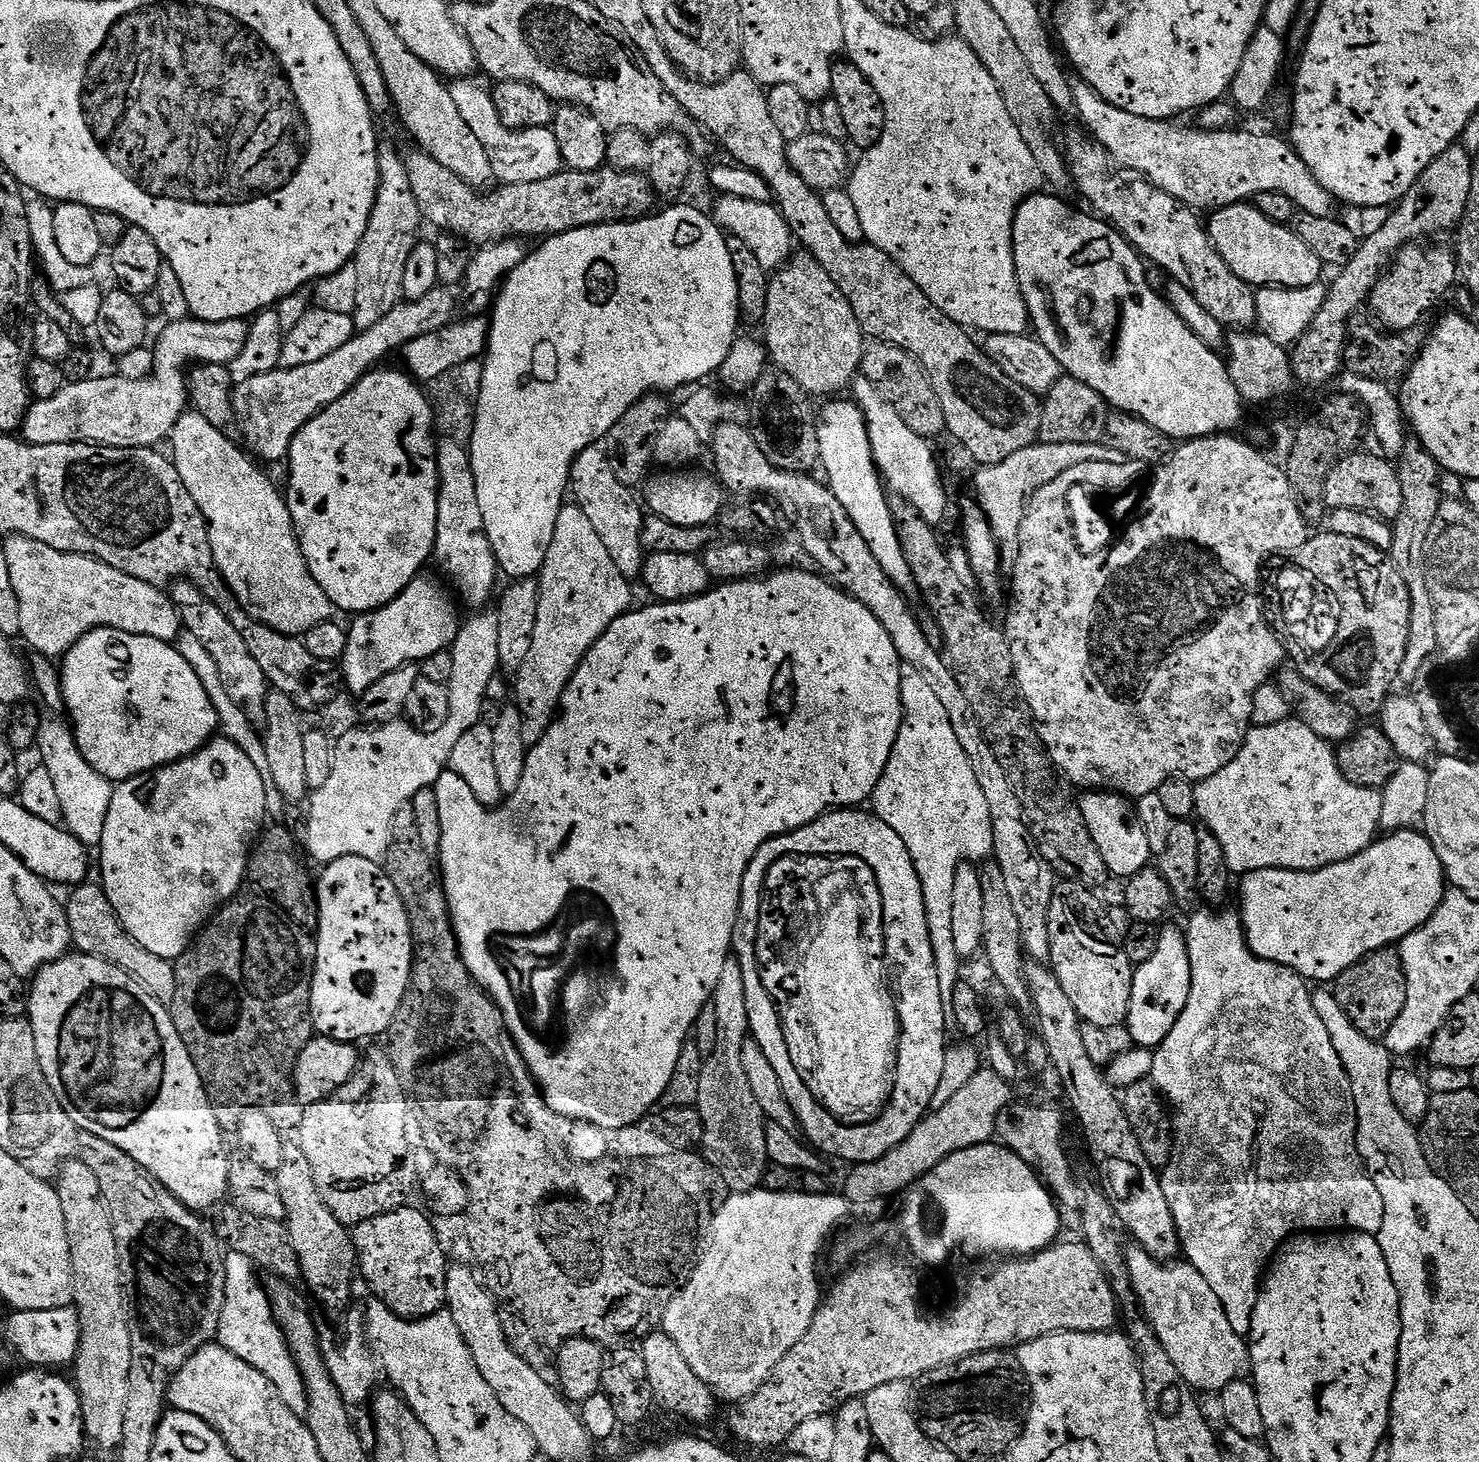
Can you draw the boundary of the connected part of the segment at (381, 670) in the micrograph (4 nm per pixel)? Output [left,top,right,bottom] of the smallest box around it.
[342,574,461,694]

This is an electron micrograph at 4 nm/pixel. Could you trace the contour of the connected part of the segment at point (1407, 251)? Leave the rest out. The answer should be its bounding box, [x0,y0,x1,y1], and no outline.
[1370,242,1458,332]

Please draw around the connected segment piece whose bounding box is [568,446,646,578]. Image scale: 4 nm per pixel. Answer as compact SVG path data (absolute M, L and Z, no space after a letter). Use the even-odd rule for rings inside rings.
M593 446L582 450L572 463L572 473L568 479L574 503L590 518L594 530L598 530L598 538L610 550L610 558L614 558L614 566L622 570L622 574L629 578L641 575L646 553L640 544L640 535L646 515L641 501L636 501L636 492L626 487L614 474L614 466L610 466L608 453L603 447Z

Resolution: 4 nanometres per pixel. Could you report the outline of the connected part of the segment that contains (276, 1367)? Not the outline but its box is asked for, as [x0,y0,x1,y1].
[218,1252,308,1414]

